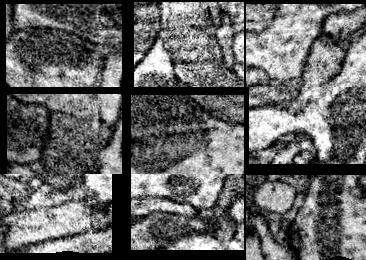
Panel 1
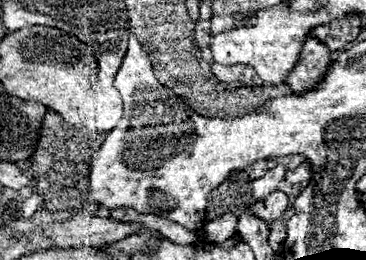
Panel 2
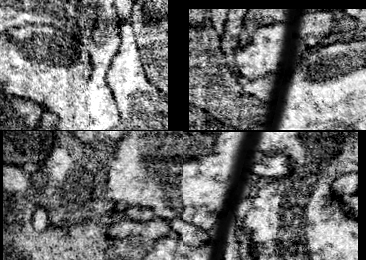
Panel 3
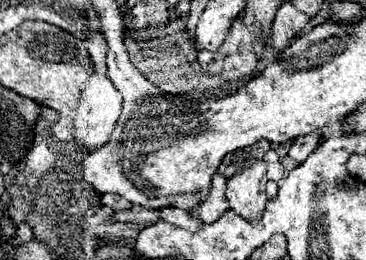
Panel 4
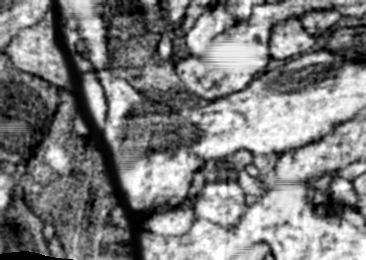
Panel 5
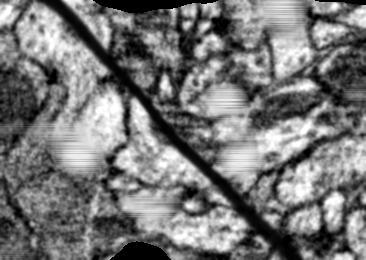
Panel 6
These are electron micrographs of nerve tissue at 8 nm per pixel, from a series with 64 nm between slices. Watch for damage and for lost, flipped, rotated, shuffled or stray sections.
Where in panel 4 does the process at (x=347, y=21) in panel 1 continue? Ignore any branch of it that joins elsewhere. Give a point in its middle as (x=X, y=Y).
(x=310, y=0)

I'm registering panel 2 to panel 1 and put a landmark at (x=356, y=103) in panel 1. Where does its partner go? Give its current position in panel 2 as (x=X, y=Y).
(x=353, y=127)

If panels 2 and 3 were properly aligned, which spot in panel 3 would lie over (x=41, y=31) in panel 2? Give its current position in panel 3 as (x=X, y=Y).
(x=36, y=30)

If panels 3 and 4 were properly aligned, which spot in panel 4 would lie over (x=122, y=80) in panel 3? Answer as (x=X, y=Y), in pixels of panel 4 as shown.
(x=122, y=77)

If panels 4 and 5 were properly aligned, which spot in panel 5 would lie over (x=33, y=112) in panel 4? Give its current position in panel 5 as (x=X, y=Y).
(x=55, y=98)

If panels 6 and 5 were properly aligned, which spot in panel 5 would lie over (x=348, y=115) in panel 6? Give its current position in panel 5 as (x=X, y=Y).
(x=356, y=84)

